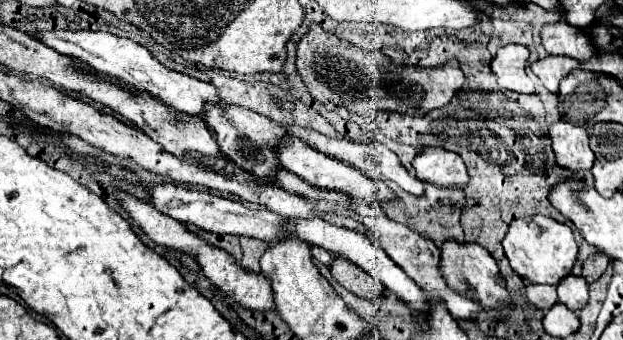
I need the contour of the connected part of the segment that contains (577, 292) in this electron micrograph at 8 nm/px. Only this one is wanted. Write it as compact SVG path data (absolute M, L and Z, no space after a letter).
M567 275L567 279L563 279L557 285L559 301L567 305L571 311L583 309L587 303L587 287L589 285L581 275Z

